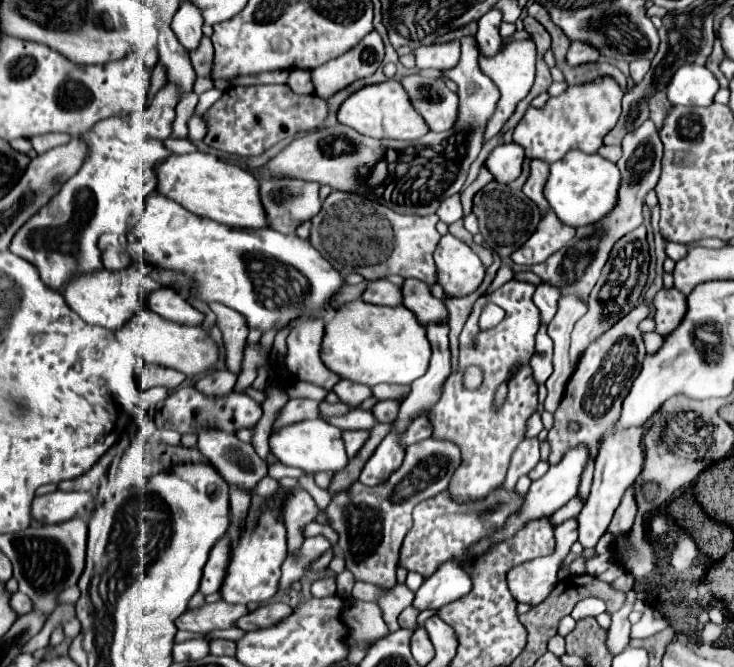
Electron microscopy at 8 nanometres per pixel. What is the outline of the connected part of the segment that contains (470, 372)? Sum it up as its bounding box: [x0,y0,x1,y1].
[464,366,483,389]

